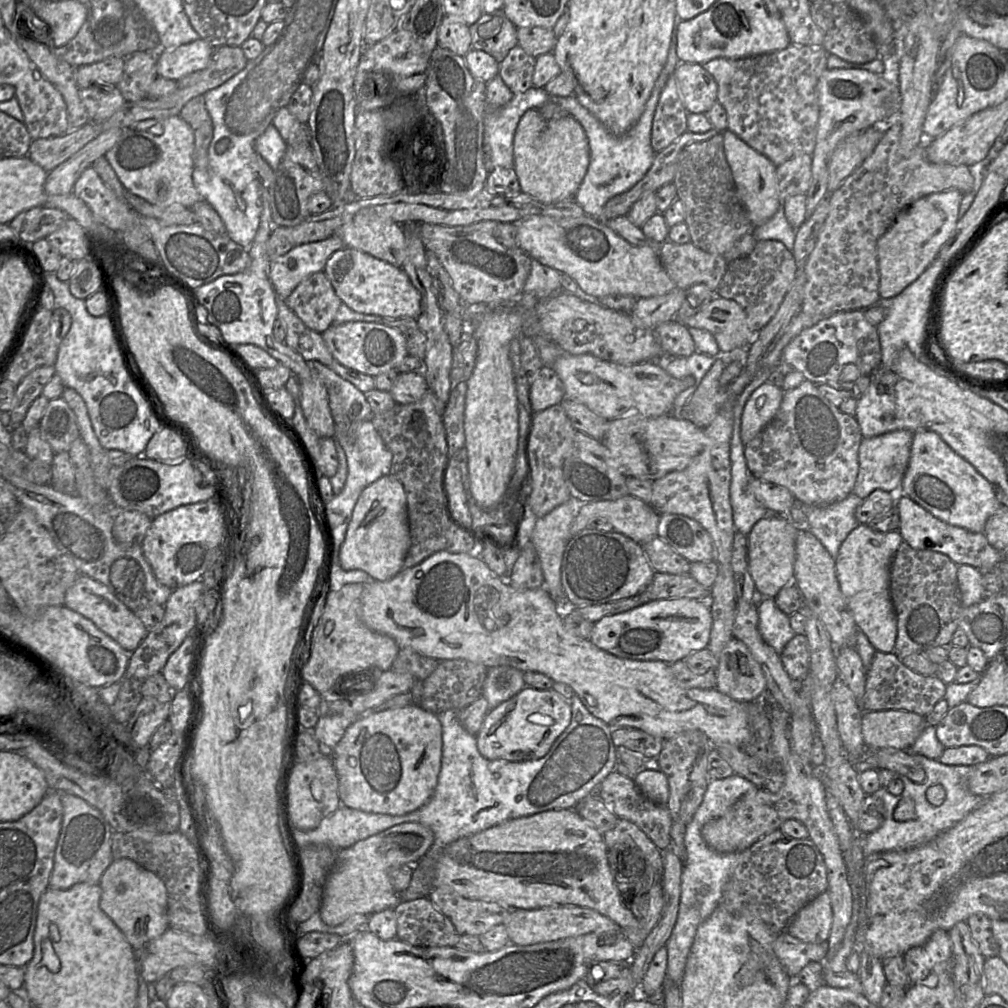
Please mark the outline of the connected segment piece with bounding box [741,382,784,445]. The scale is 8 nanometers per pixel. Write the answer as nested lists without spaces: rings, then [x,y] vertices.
[[[765,382],[747,400],[741,422],[741,439],[744,445],[753,440],[768,425],[780,409],[784,390]]]

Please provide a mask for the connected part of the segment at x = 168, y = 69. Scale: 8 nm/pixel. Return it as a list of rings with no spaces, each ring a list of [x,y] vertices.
[[[199,38],[173,49],[157,51],[157,73],[164,79],[178,81],[184,76],[205,69],[214,47]]]

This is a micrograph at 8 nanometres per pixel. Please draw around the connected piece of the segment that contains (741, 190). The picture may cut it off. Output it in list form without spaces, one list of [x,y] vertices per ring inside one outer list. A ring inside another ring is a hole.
[[[730,130],[723,133],[724,153],[731,169],[736,194],[755,227],[767,222],[781,206],[776,181],[777,167],[766,156],[755,151]]]

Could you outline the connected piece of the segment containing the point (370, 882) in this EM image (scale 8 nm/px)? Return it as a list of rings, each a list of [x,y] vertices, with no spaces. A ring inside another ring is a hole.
[[[407,822],[391,827],[338,851],[336,863],[327,876],[320,916],[329,926],[337,926],[355,914],[372,915],[394,908],[400,901],[391,882],[391,872],[402,865],[415,865],[434,842],[432,830],[422,824]]]

